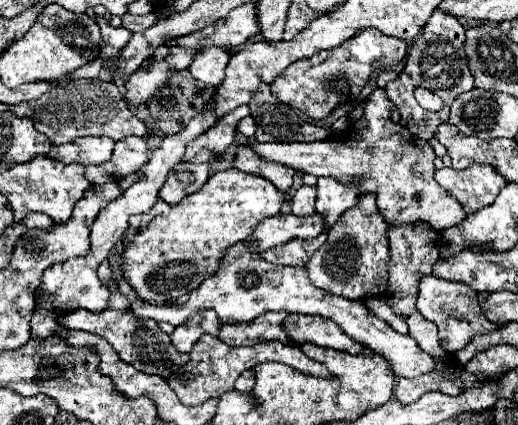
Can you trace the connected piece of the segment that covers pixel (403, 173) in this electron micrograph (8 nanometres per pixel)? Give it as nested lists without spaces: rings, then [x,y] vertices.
[[[376,89],[374,93],[370,93],[370,97],[366,101],[364,117],[354,123],[352,135],[344,133],[344,135],[334,135],[330,139],[312,141],[312,143],[258,143],[258,141],[254,141],[254,143],[250,143],[250,147],[264,161],[282,163],[296,171],[310,173],[316,177],[334,177],[334,179],[340,179],[342,183],[350,183],[354,177],[360,177],[360,193],[376,195],[377,206],[384,213],[385,221],[388,223],[426,221],[432,227],[436,227],[436,231],[444,231],[444,229],[460,225],[466,219],[466,213],[460,207],[460,203],[434,181],[434,171],[436,171],[434,157],[436,155],[434,155],[432,147],[426,141],[412,137],[406,127],[392,123],[390,111],[392,111],[392,103],[388,101],[388,97],[384,95],[382,89]]]

